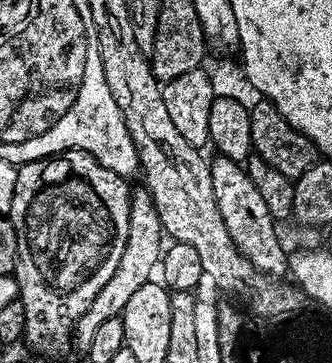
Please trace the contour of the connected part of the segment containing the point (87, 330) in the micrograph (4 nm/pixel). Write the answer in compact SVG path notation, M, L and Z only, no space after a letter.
M135 187L131 190L131 206L129 207L129 235L125 243L125 251L121 255L121 263L115 266L113 276L109 283L97 291L97 299L89 305L85 315L76 323L73 330L74 340L80 341L80 346L87 346L93 343L93 334L97 332L97 327L105 323L105 319L113 319L122 314L125 303L129 303L129 298L143 286L146 281L152 280L154 271L161 261L161 254L165 248L165 234L163 224L157 215L157 207L151 198L151 192L146 187Z

